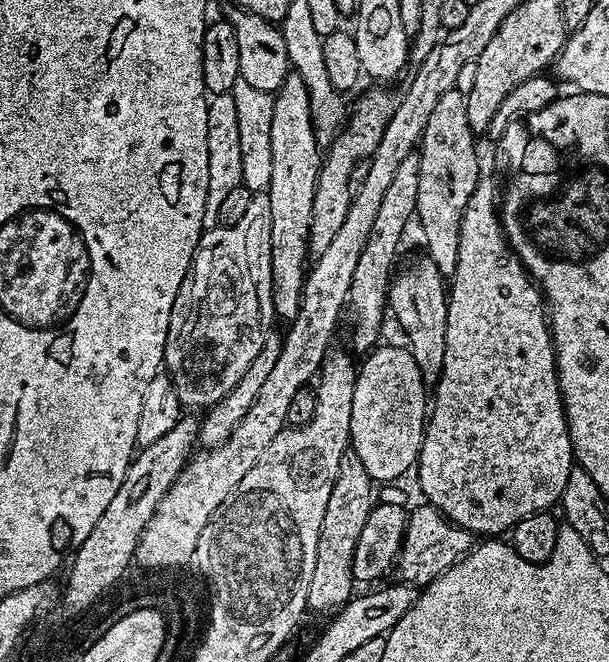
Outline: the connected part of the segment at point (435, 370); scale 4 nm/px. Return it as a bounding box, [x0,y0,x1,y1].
[388,258,448,386]

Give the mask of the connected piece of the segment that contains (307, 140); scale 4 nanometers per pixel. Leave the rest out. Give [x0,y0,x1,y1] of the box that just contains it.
[266,70,322,322]

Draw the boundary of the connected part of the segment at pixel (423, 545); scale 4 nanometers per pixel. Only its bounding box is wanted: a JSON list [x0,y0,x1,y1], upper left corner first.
[394,502,474,586]

